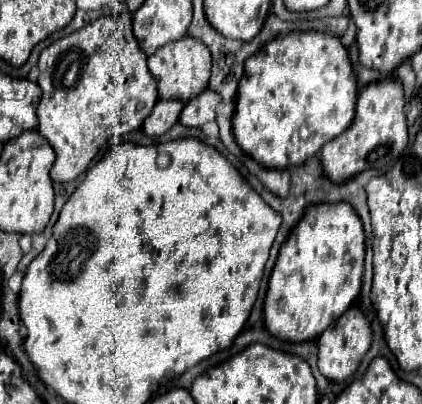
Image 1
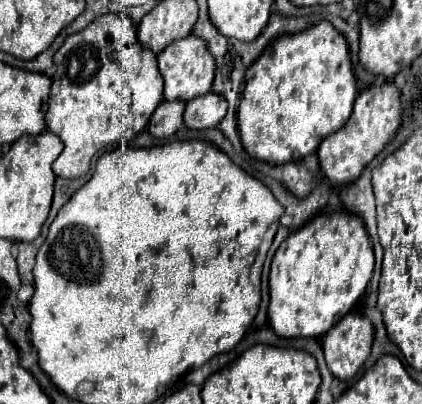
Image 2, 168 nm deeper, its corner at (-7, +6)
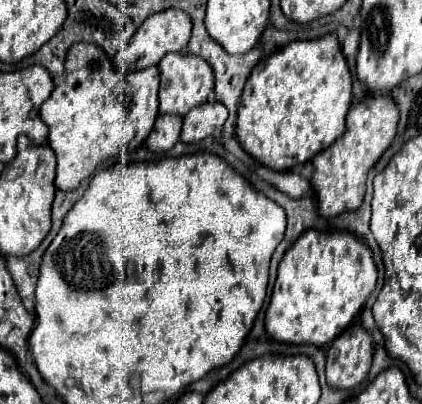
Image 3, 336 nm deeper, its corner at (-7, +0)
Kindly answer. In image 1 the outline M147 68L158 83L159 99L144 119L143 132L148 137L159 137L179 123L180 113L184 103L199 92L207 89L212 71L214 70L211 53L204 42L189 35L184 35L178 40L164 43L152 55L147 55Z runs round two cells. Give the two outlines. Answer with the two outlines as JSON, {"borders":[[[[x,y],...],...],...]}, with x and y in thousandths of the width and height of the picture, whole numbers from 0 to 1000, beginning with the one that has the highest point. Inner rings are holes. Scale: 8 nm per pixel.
{"borders":[[[[436,87],[398,109],[389,106],[389,114],[379,114],[360,136],[348,136],[348,168],[372,198],[377,243],[417,243],[436,255],[491,220],[507,173],[493,114],[448,87]]],[[[377,243],[353,285],[341,295],[339,327],[351,339],[377,339],[408,319],[415,307],[424,304],[427,280],[436,267],[436,252],[417,243]]]]}

